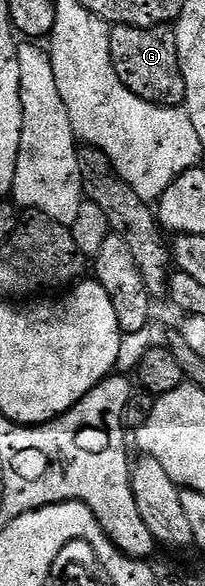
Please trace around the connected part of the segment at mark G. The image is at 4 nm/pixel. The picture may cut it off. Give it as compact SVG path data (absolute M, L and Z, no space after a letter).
M115 24L110 30L110 61L114 64L114 70L122 84L127 85L137 97L167 107L178 107L185 102L186 84L184 83L184 75L180 71L180 59L178 58L176 35L173 28L141 29L135 25Z

